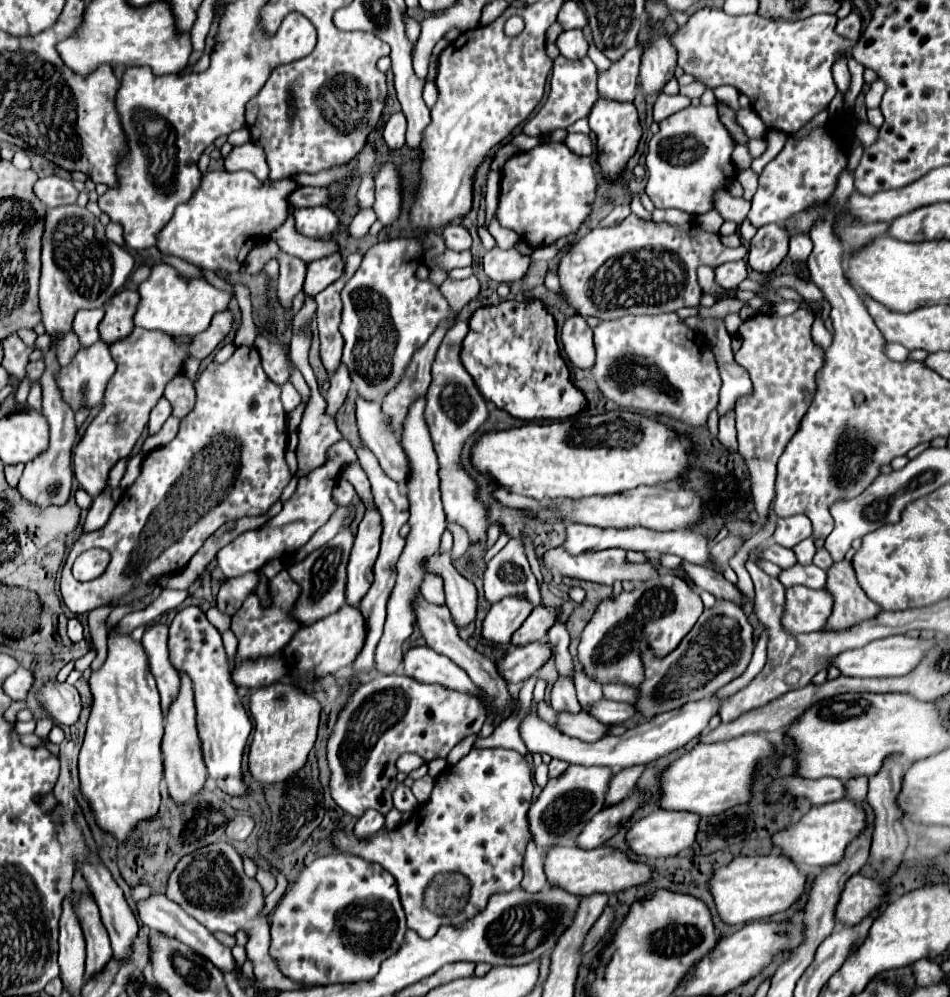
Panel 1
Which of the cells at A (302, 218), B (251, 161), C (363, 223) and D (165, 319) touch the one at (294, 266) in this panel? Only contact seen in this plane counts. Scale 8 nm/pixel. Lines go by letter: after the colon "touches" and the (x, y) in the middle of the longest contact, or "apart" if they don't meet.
A: apart
B: apart
C: apart
D: apart

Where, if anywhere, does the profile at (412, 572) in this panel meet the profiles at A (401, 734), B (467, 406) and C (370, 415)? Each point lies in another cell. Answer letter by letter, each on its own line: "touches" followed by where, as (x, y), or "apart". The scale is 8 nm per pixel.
A: touches (387, 674)
B: touches (436, 460)
C: touches (407, 460)

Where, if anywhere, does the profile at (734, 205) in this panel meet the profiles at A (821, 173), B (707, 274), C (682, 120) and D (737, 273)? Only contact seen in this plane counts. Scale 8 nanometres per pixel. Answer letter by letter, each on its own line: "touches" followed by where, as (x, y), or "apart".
A: touches (749, 209)
B: apart
C: touches (715, 197)
D: apart

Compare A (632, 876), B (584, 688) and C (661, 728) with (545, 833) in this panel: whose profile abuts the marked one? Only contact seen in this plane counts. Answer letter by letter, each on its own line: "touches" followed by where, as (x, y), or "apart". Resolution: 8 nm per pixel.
A: touches (560, 845)
B: apart
C: touches (593, 765)

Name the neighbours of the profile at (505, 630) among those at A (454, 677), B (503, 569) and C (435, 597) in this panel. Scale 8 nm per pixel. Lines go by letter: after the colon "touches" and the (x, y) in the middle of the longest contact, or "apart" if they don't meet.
A: apart
B: touches (515, 596)
C: apart

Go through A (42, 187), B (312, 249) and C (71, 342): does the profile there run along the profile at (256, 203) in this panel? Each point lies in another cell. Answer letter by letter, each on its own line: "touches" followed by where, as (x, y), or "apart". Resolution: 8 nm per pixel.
A: apart
B: touches (279, 225)
C: apart

